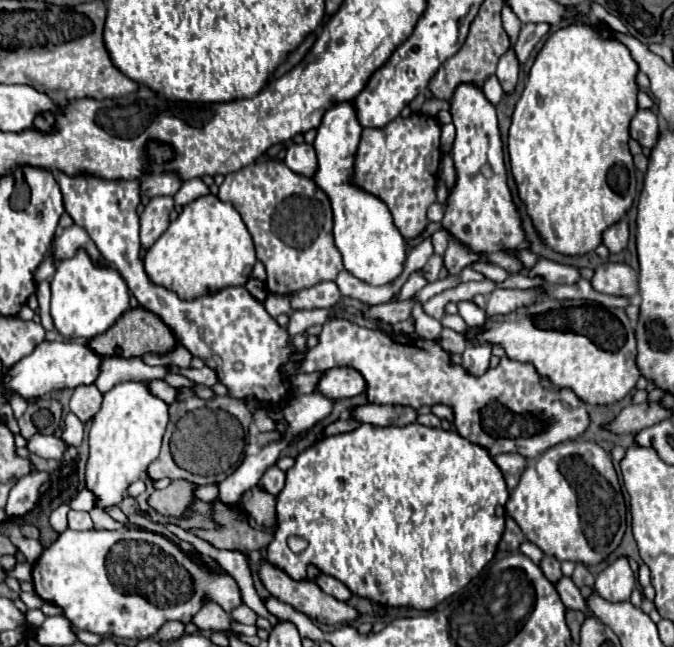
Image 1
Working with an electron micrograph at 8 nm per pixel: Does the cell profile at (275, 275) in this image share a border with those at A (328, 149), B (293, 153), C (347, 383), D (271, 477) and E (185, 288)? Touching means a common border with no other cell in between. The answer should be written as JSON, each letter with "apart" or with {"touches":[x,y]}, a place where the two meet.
{"A":{"touches":[332,221]},"B":{"touches":[296,172]},"C":"apart","D":"apart","E":{"touches":[243,222]}}

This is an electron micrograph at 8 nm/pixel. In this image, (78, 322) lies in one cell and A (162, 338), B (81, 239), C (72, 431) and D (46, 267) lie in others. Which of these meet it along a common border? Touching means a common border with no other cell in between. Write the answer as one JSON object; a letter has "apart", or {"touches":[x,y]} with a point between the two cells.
{"A":{"touches":[109,327]},"B":{"touches":[85,252]},"C":"apart","D":{"touches":[55,271]}}

